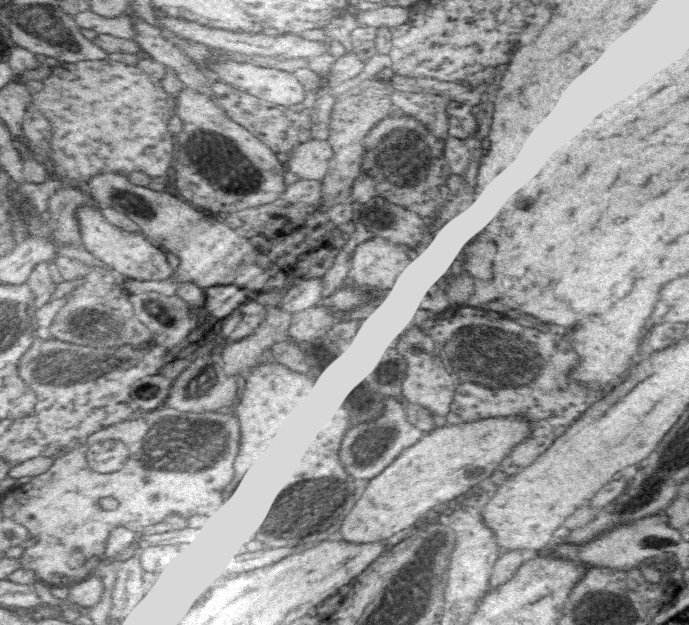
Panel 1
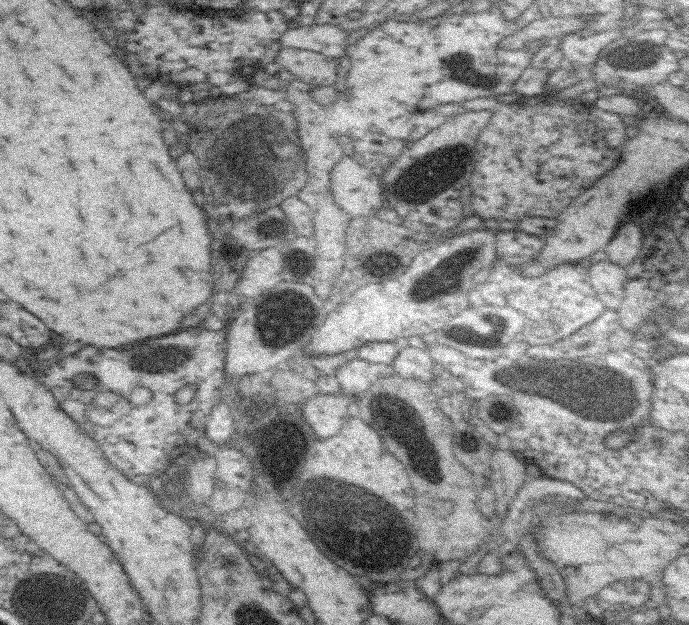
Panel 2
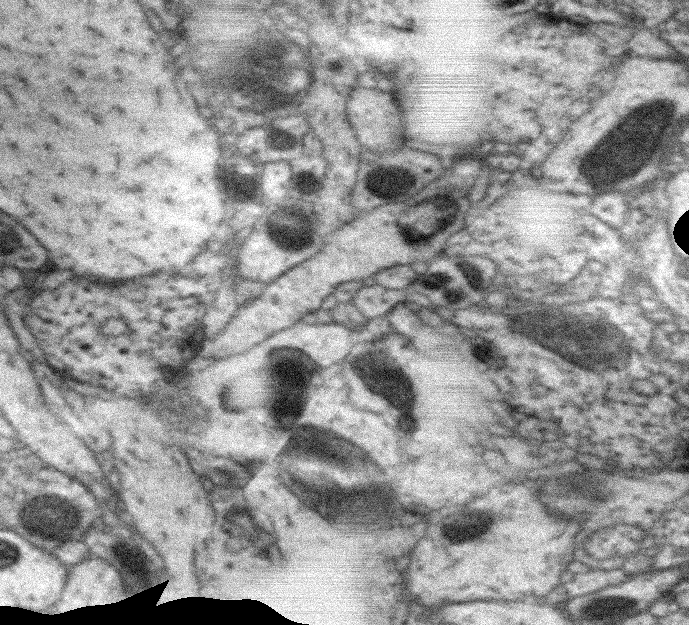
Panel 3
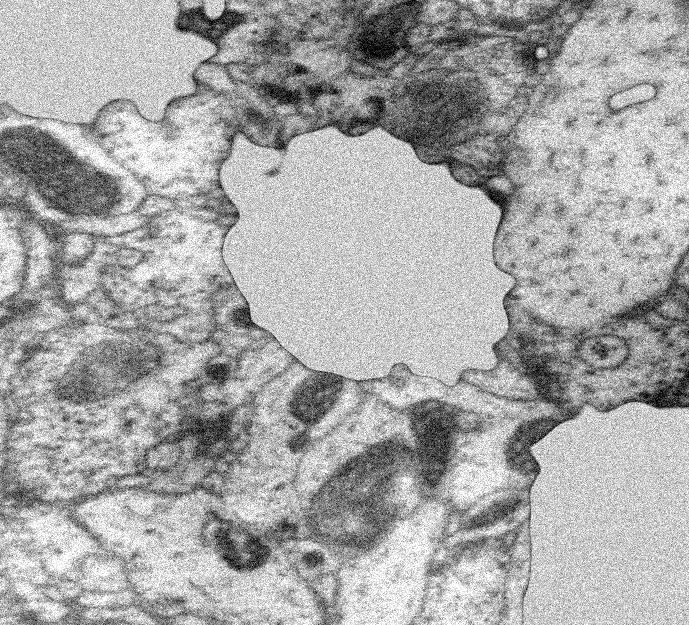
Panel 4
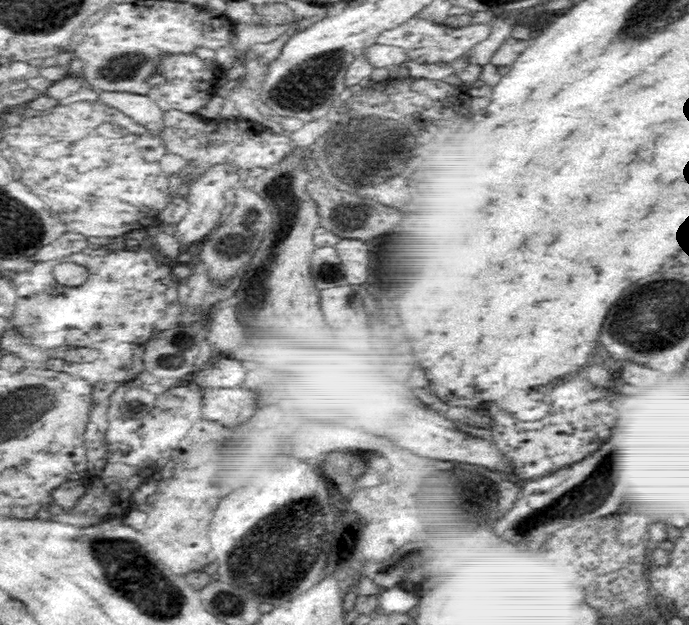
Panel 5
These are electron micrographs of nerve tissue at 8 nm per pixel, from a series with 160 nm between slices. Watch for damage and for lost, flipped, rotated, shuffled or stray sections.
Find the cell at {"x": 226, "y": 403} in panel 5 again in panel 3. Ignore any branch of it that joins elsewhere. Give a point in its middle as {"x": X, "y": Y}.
{"x": 373, "y": 302}

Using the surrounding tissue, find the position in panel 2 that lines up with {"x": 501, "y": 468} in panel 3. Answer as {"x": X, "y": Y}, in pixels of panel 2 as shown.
{"x": 520, "y": 520}

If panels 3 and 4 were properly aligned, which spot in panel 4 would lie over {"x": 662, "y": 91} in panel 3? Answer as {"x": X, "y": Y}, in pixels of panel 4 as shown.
{"x": 23, "y": 126}

